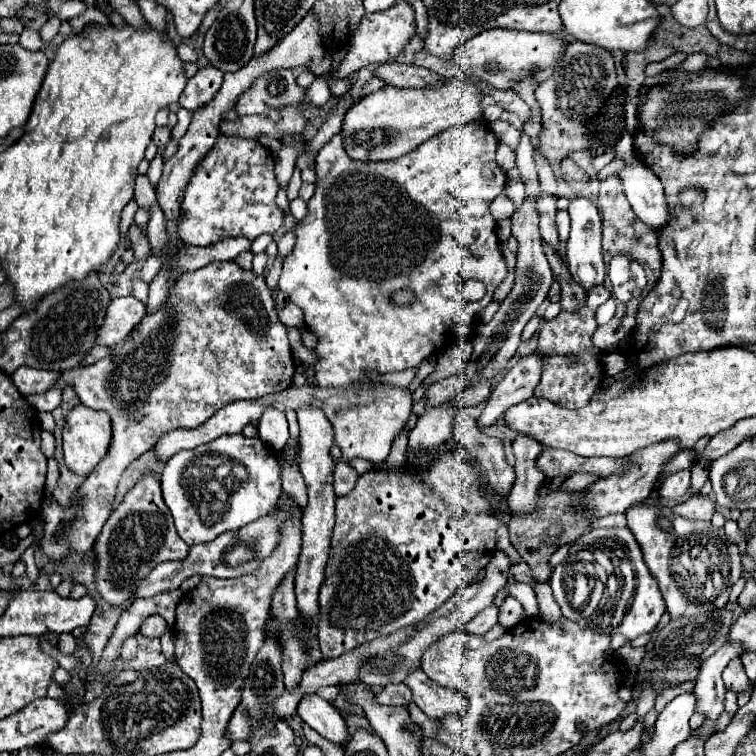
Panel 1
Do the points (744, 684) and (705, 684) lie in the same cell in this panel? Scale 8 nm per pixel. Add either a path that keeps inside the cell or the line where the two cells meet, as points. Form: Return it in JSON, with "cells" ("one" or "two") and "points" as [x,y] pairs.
{"cells":"two","points":[[727,690],[723,678],[721,677],[722,672],[726,669],[726,666],[728,666],[732,658],[741,657]]}

